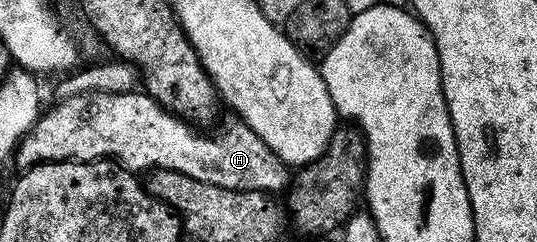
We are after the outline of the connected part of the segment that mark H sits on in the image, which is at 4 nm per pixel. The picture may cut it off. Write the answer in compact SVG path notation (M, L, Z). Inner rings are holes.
M143 90L74 96L58 101L46 112L51 118L41 122L41 144L37 144L37 152L48 162L110 158L136 174L164 168L189 174L197 182L225 186L225 190L268 194L282 193L289 184L288 165L238 118L225 121L212 136L202 136L191 129L194 127L188 121L158 104Z

